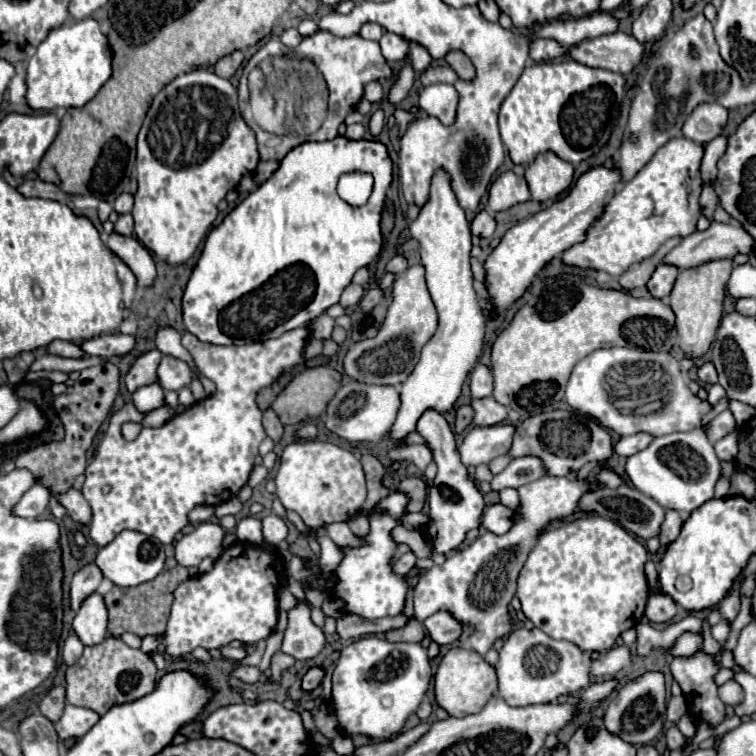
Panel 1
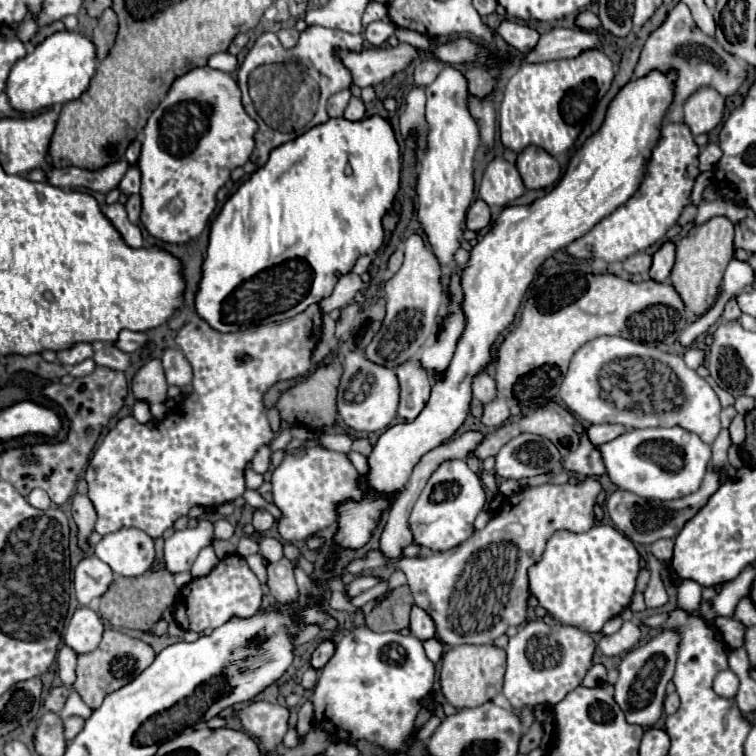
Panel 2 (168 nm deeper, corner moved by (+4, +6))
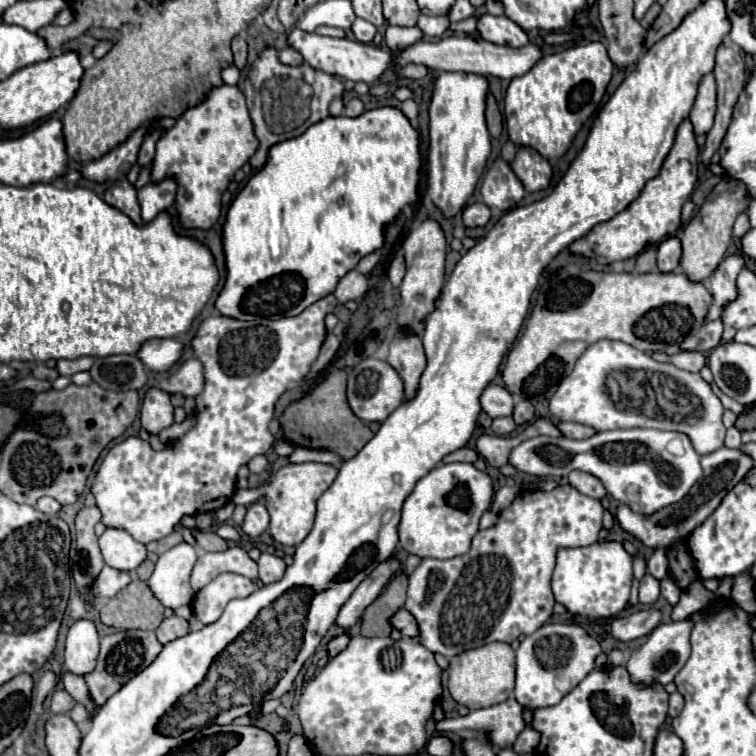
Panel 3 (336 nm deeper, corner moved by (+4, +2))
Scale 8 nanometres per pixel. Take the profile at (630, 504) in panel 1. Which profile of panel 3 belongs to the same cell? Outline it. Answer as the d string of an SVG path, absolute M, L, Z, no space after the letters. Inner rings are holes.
M722 447L722 449L702 457L704 475L694 483L694 487L690 489L690 493L682 501L678 501L674 505L668 505L668 507L664 507L656 513L650 513L650 515L636 513L628 505L620 505L618 511L616 511L616 521L620 523L620 527L626 533L630 533L638 541L642 541L646 547L652 547L652 549L656 545L666 547L666 549L674 547L678 541L684 541L688 537L688 533L692 533L692 529L702 525L714 513L714 509L724 499L724 495L728 491L732 491L734 485L738 485L752 467L754 467L754 461L748 455L740 453L738 449Z

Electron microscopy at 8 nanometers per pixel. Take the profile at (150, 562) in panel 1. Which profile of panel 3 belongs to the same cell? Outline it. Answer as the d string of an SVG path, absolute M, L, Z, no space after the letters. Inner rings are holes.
M106 529L98 539L104 563L118 569L132 573L140 563L146 561L146 545L138 543L130 533L122 529Z

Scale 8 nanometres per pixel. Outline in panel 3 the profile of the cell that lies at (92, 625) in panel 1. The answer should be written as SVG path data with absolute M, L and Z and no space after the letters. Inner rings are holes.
M88 619L76 621L66 635L64 646L64 667L76 675L90 673L96 667L98 657L98 631Z

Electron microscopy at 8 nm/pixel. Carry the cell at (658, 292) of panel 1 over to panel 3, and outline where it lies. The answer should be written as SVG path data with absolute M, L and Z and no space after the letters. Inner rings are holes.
M678 237L664 239L658 245L658 271L660 273L672 273L676 271L680 263L680 241Z

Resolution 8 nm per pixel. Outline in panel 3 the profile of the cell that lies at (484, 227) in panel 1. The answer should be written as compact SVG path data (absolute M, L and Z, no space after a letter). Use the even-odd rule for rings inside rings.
M472 203L462 213L466 227L484 227L490 221L490 209L484 203Z

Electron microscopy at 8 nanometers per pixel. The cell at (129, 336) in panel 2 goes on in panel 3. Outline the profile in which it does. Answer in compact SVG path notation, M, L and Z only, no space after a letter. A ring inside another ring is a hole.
M148 339L140 345L136 357L152 371L170 369L182 355L182 343L174 339Z

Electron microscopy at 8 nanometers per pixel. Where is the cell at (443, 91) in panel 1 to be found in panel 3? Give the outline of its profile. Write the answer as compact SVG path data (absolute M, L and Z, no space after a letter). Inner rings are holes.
M440 73L434 83L428 107L430 147L426 191L446 219L452 219L464 209L490 155L490 133L484 121L484 93L488 93L488 81L482 75Z

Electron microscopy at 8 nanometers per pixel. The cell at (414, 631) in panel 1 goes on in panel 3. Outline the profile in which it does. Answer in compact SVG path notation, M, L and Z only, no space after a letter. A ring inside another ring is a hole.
M398 575L394 577L386 589L380 593L380 597L366 607L360 623L360 633L364 637L388 637L392 631L390 617L404 607L406 603L406 589L408 589L408 577Z

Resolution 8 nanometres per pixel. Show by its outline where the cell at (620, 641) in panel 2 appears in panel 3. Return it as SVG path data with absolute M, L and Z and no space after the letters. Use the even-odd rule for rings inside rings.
M648 609L648 611L634 611L630 615L618 617L610 625L610 635L616 641L630 643L638 637L648 635L656 625L660 623L660 611Z

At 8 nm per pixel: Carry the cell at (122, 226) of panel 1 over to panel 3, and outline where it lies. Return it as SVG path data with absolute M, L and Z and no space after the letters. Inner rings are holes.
M160 181L148 183L138 191L138 203L142 209L142 221L150 223L158 213L166 211L174 203L176 183L174 181Z

